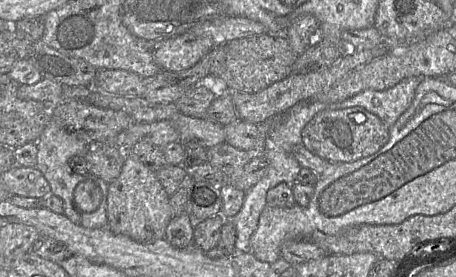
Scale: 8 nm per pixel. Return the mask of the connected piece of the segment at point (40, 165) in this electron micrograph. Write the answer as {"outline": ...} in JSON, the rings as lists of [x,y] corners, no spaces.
{"outline":[[[49,120],[37,141],[37,162],[36,168],[45,176],[48,181],[51,193],[63,201],[63,214],[73,223],[85,228],[103,228],[107,226],[107,192],[108,184],[92,173],[76,174],[70,166],[69,161],[78,154],[86,154],[90,144],[79,139],[77,136],[61,128],[53,120]]]}

